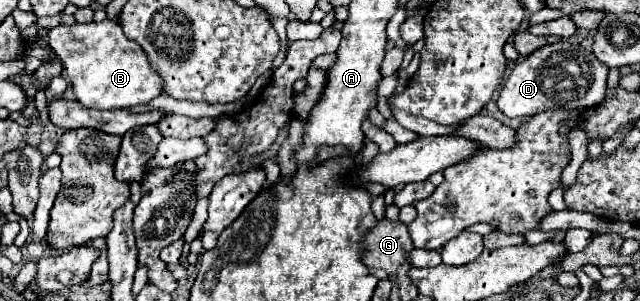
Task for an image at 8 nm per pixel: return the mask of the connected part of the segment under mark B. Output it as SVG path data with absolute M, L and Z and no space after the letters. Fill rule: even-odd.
M114 20L56 26L50 30L48 40L74 86L76 100L90 108L132 108L138 104L148 104L162 94L162 76L150 66L148 56L138 42L126 38L122 26Z

